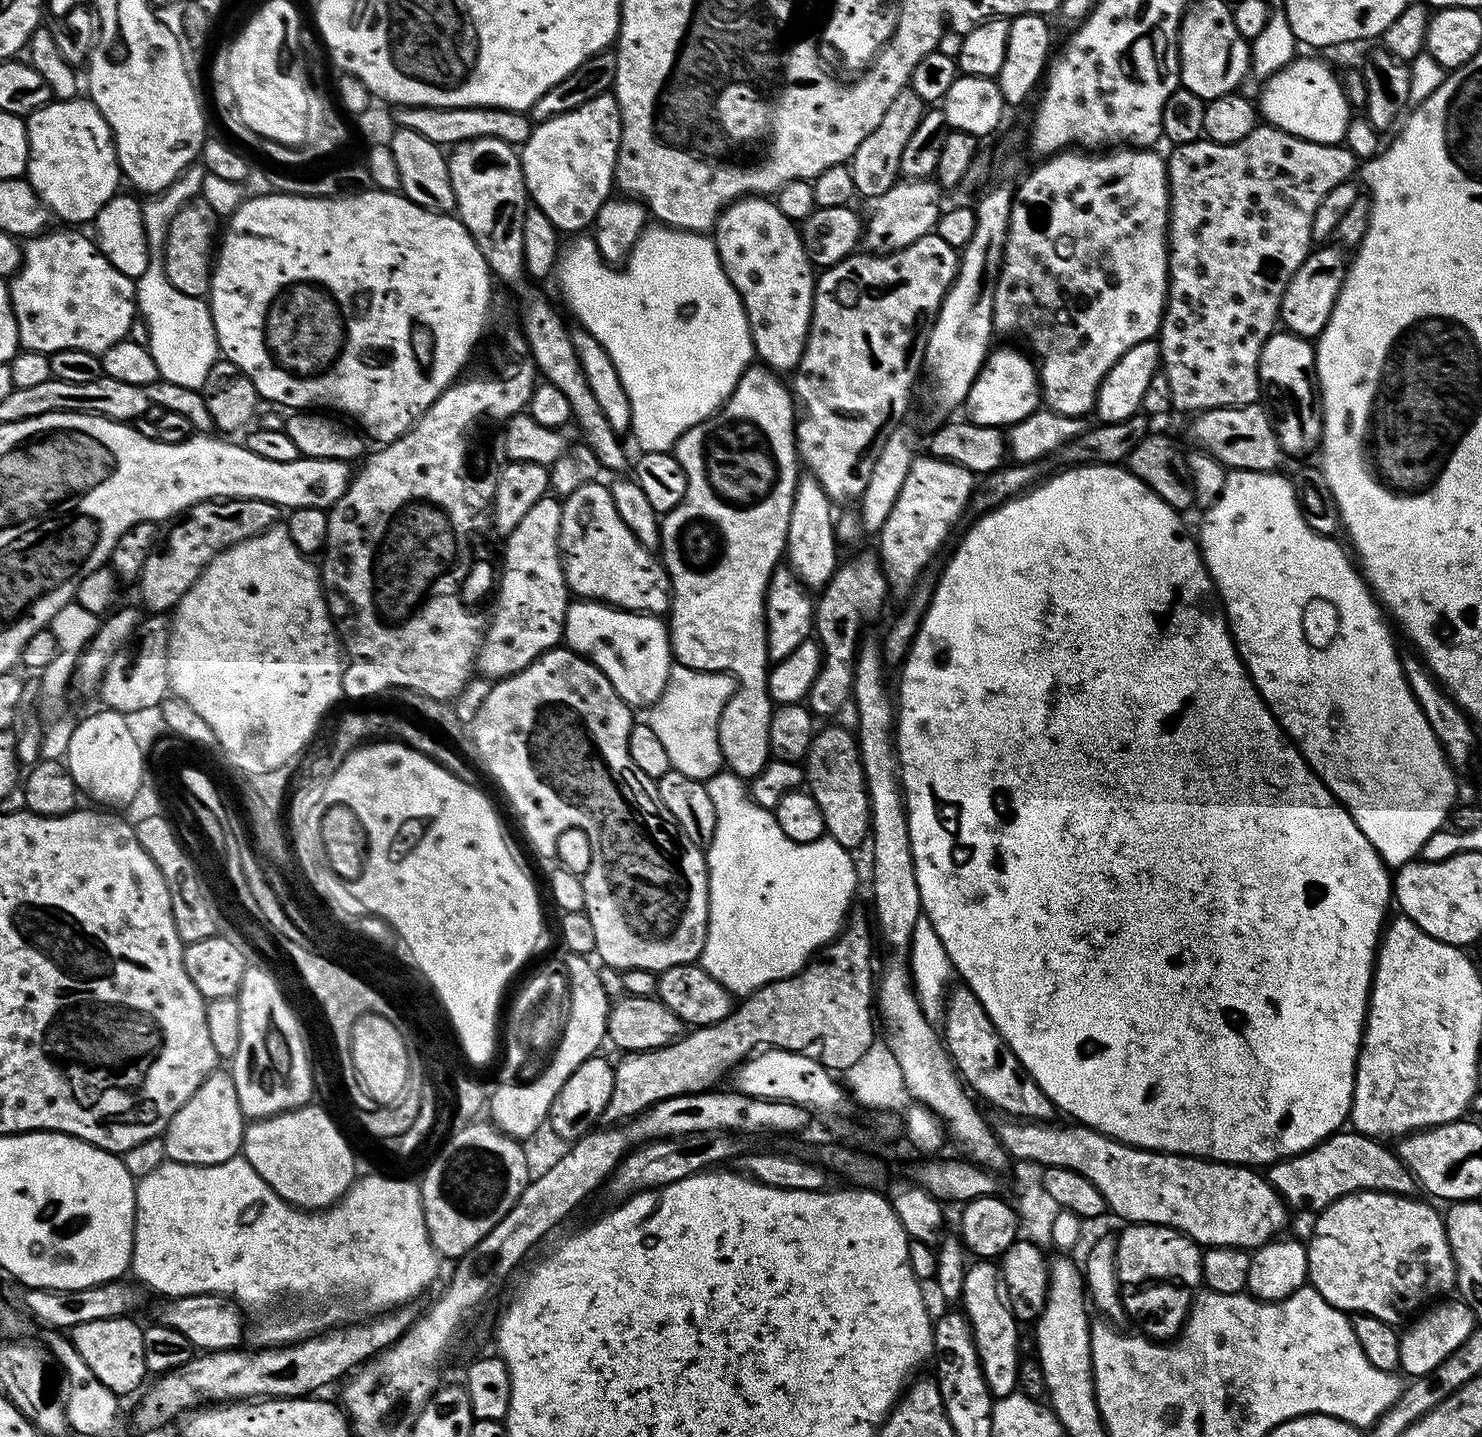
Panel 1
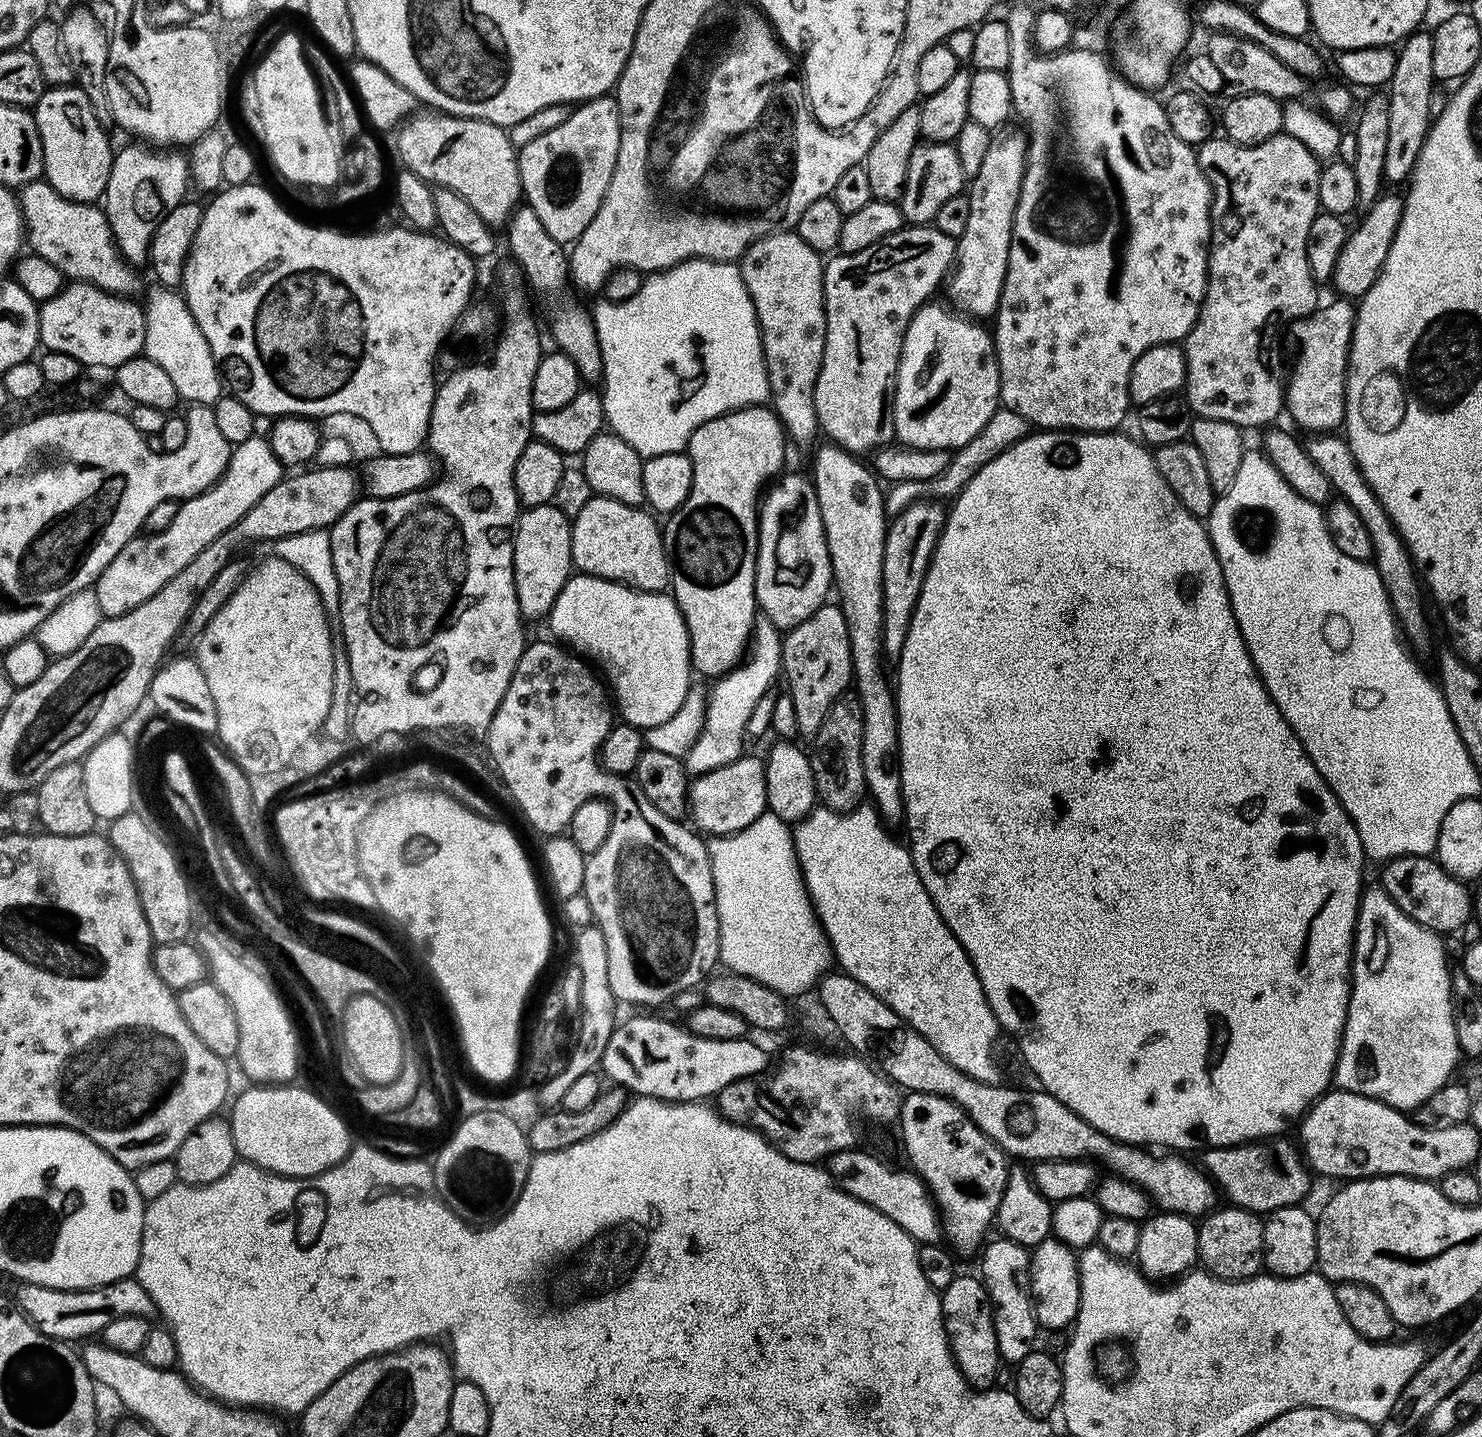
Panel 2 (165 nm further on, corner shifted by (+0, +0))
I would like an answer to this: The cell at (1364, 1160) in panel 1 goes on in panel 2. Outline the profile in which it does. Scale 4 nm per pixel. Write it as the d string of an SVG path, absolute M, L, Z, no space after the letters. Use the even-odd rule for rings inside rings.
M1272 1138L1267 1142L1235 1144L1229 1148L1205 1148L1199 1153L1199 1163L1229 1205L1248 1212L1267 1214L1279 1208L1305 1203L1312 1188L1310 1171L1299 1147L1288 1138Z

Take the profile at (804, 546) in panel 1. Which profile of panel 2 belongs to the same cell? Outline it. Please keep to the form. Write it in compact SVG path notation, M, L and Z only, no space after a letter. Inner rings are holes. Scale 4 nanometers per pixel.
M792 230L772 232L755 240L738 261L742 282L750 294L760 327L770 407L780 419L787 439L809 449L817 443L816 436L821 435L814 406L814 386L826 346L824 266L821 253L806 246Z

